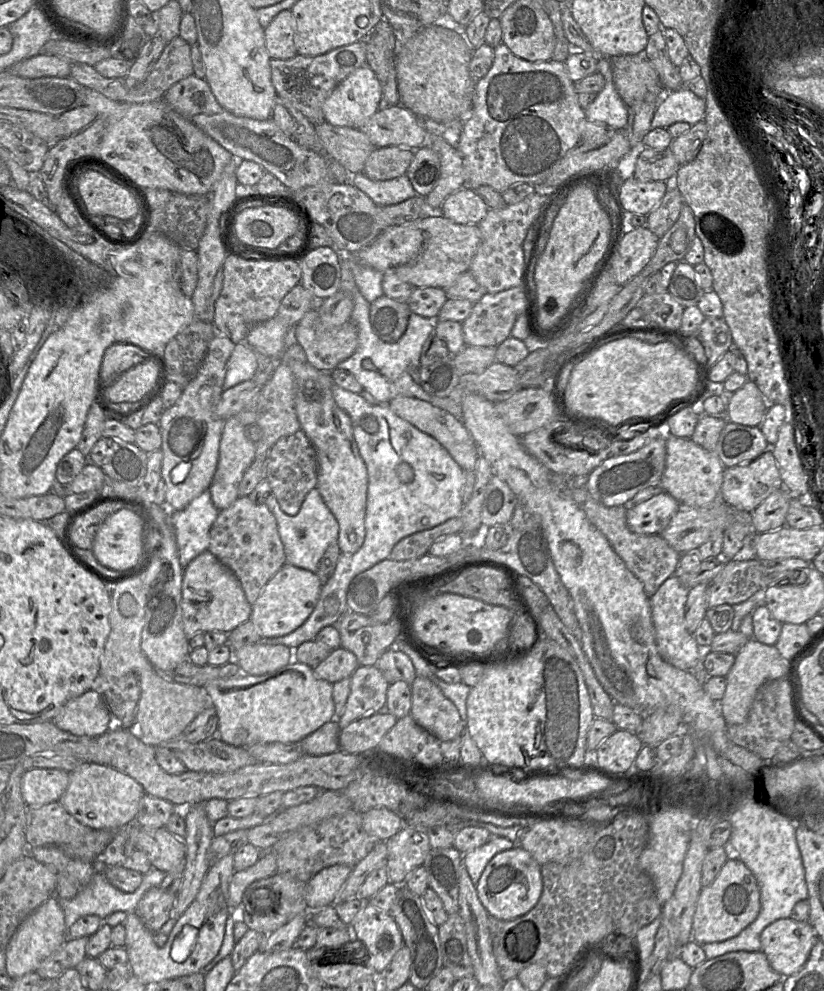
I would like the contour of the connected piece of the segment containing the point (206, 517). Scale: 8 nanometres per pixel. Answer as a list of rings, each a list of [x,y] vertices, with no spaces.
[[[209,489],[193,499],[184,509],[170,511],[179,562],[184,569],[199,554],[208,550],[210,530],[218,516]]]

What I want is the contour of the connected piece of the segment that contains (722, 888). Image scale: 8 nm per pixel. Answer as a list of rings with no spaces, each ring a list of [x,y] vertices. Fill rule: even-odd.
[[[731,854],[715,880],[700,892],[693,917],[692,940],[703,945],[731,939],[748,927],[759,911],[760,890],[757,880],[744,863]]]

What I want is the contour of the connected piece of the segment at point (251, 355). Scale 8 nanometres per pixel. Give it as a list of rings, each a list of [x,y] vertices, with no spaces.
[[[246,342],[237,343],[227,362],[223,391],[252,379],[257,370],[258,364],[254,349]]]

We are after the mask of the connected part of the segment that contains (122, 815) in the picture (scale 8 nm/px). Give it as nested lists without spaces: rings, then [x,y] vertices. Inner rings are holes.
[[[82,763],[69,773],[66,791],[57,801],[81,824],[93,830],[116,831],[133,821],[145,791],[128,775],[109,766]]]

